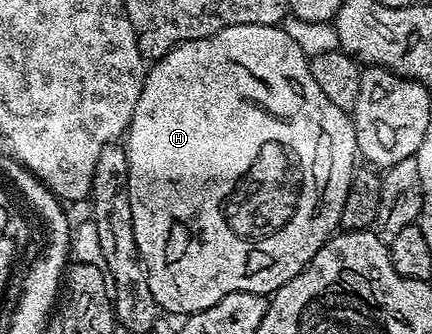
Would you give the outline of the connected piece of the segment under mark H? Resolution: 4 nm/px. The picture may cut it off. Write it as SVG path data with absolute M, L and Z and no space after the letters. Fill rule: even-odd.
M237 25L236 27L224 27L210 37L196 39L195 41L185 41L183 45L169 49L160 60L153 62L147 68L144 87L140 91L140 99L136 103L136 111L130 120L130 128L125 134L124 144L126 146L126 158L128 159L128 183L126 184L126 190L128 191L128 199L132 207L132 231L136 239L136 247L138 248L142 267L146 270L148 291L152 291L152 299L158 304L159 310L166 312L167 309L170 313L182 313L181 315L204 311L208 307L212 307L212 303L220 303L220 299L224 299L224 295L232 295L233 293L272 295L281 285L291 281L309 263L312 255L316 255L316 251L320 251L322 244L335 236L342 219L342 212L344 211L344 199L348 195L348 187L354 178L356 168L354 157L357 158L359 156L358 140L356 139L356 131L354 130L354 122L351 114L336 107L334 103L325 97L324 91L320 91L319 85L316 84L316 79L312 79L310 63L304 55L304 51L300 51L300 47L296 47L292 35L288 35L285 28L277 25Z

